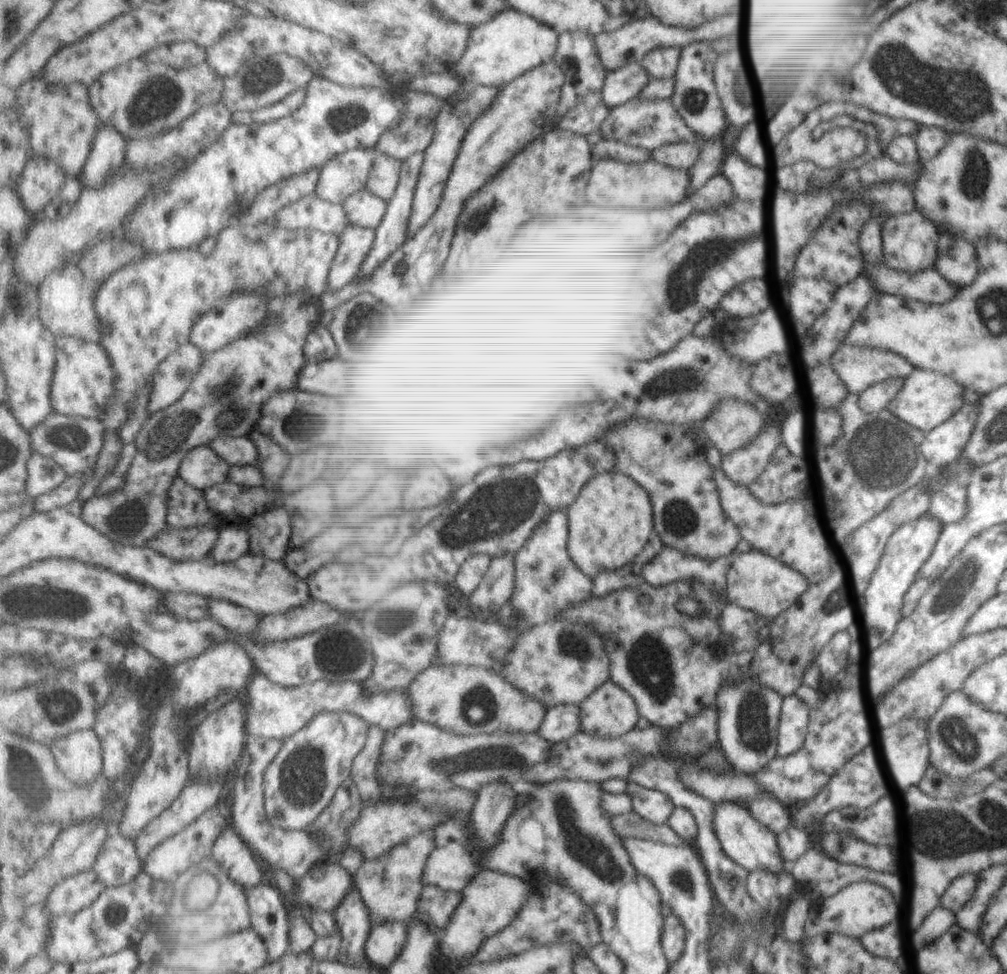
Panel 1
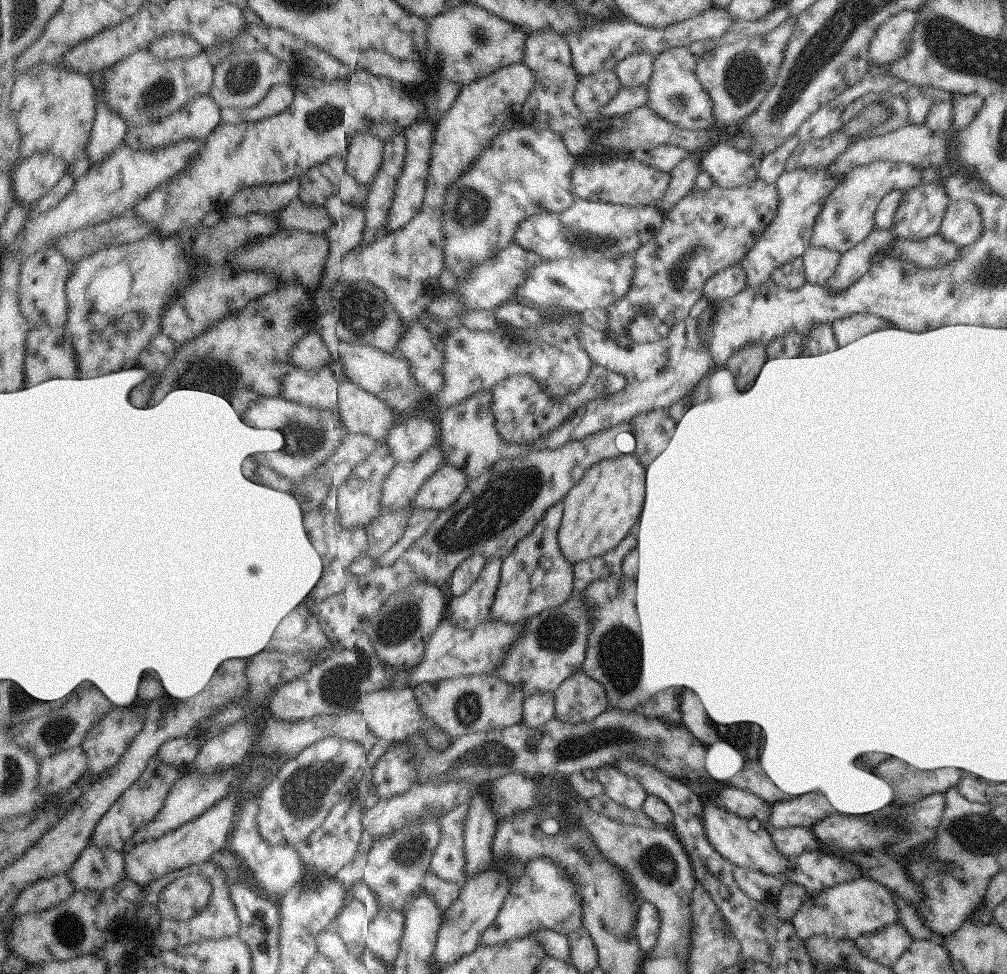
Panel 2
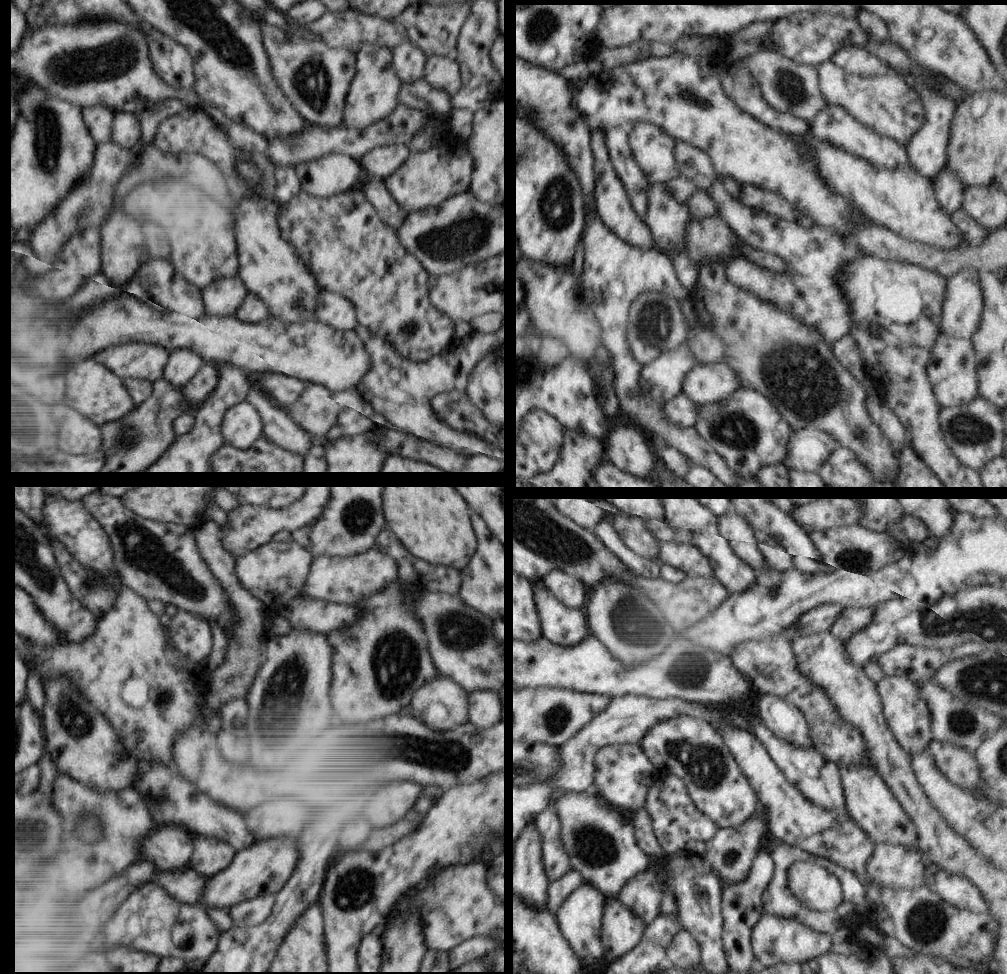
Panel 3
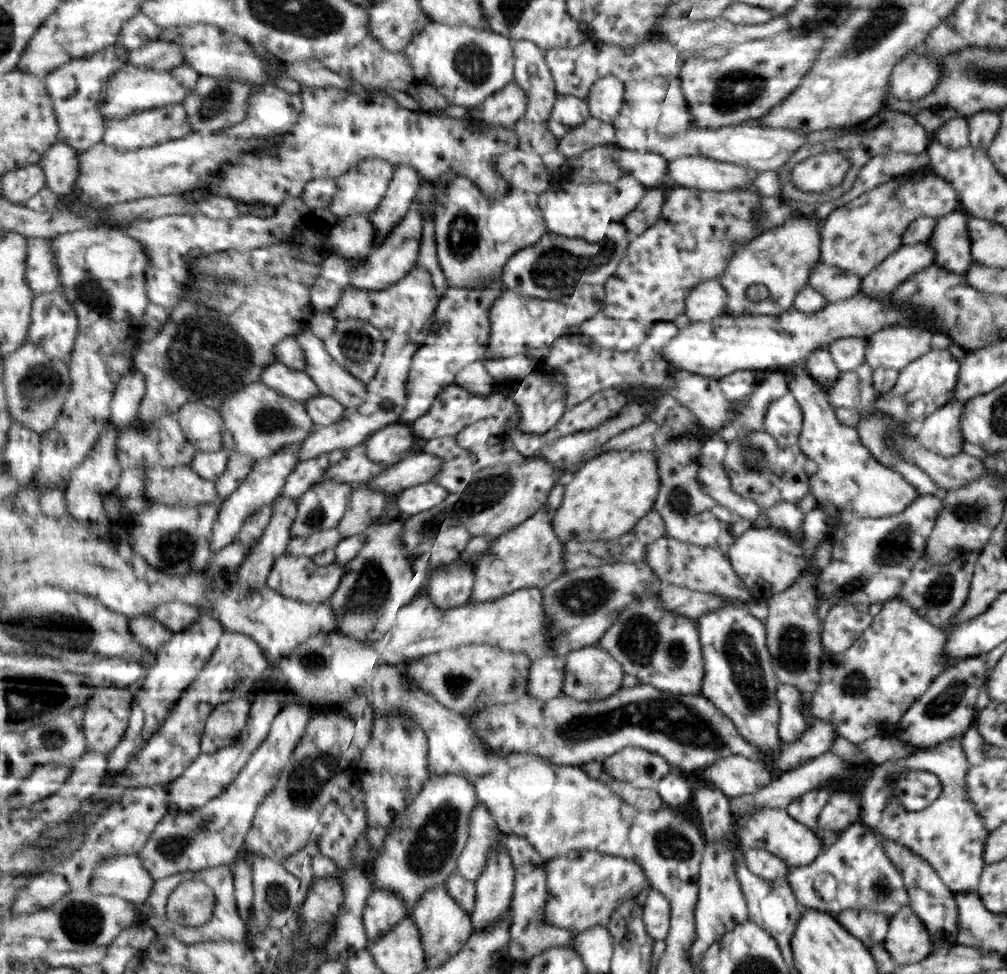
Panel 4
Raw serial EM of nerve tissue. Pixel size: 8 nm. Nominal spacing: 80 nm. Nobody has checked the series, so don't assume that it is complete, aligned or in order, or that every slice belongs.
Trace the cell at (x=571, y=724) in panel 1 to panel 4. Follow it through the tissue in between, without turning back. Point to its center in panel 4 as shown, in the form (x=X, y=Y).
(x=547, y=681)

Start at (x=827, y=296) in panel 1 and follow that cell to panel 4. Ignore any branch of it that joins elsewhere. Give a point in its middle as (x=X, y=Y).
(x=833, y=285)

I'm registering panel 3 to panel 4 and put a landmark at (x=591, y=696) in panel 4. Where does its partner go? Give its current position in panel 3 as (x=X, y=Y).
(x=442, y=723)

